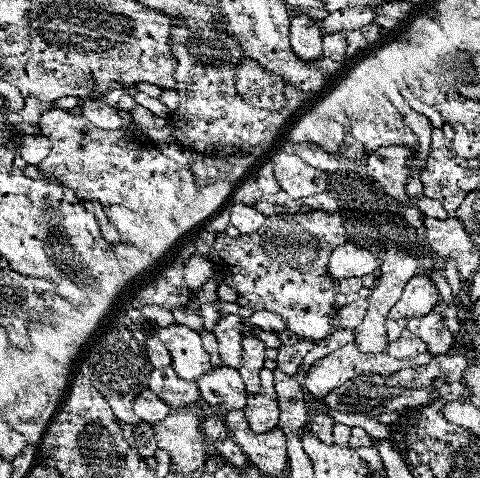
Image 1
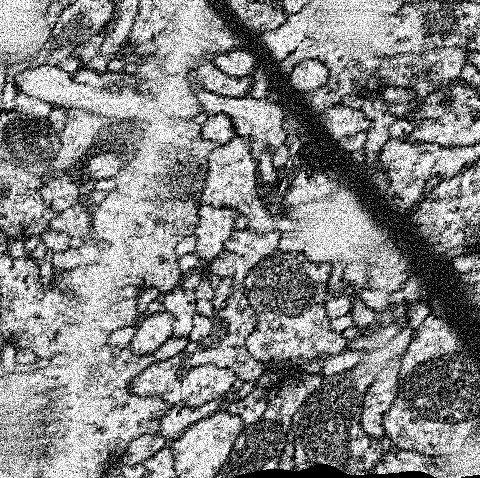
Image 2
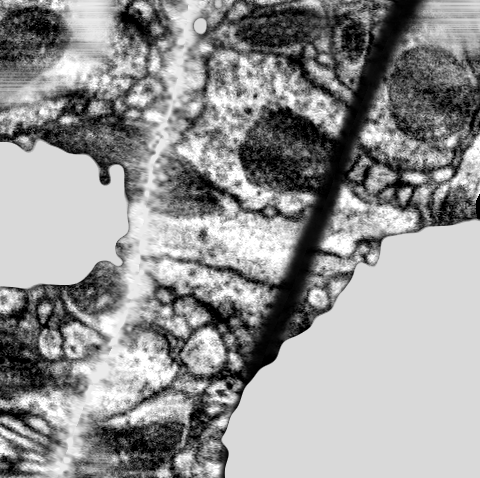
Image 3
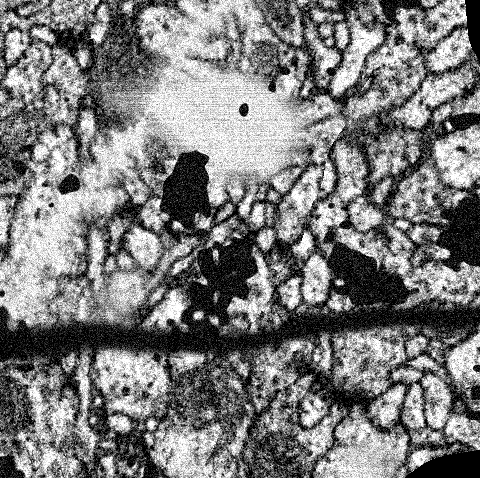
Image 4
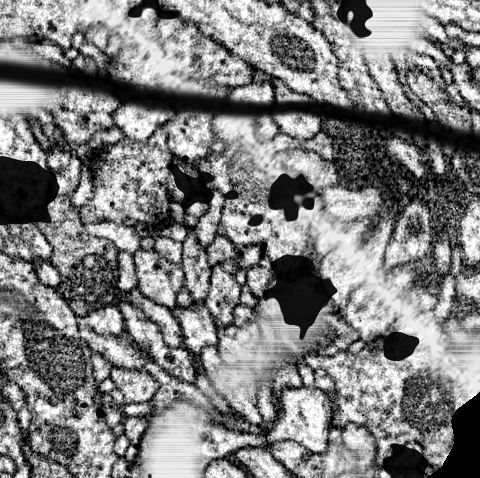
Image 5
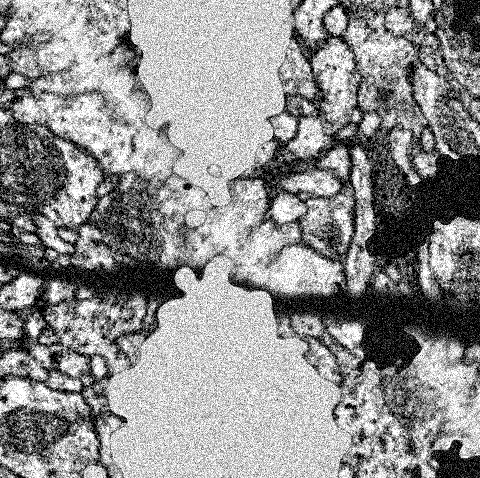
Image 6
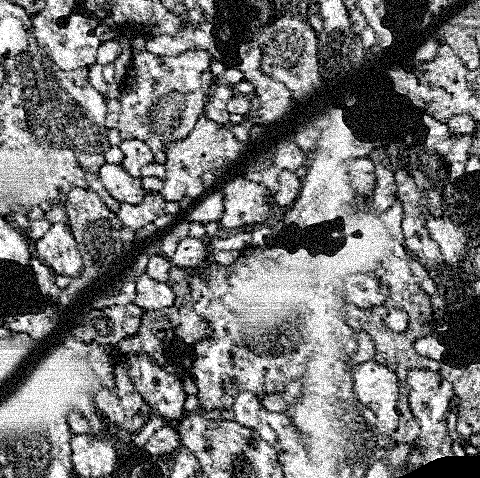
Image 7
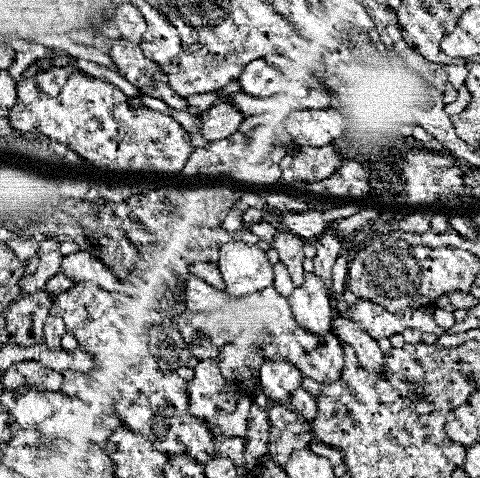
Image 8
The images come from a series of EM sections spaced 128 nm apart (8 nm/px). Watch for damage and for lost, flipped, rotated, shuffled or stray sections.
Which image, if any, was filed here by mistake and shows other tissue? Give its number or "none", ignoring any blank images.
3

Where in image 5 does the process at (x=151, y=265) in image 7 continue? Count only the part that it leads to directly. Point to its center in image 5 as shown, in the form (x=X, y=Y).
(x=127, y=280)

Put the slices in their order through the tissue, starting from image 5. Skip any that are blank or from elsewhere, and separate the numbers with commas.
5, 1, 4, 8, 6, 7, 2

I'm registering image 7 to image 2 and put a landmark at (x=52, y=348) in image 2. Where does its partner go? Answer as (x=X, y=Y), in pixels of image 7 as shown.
(x=131, y=99)

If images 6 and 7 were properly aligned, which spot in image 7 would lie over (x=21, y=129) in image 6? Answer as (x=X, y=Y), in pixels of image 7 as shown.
(x=372, y=431)

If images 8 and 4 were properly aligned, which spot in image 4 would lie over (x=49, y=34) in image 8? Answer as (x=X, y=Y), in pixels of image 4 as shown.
(x=73, y=412)

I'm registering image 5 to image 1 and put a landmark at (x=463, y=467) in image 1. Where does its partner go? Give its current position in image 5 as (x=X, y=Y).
(x=423, y=395)

